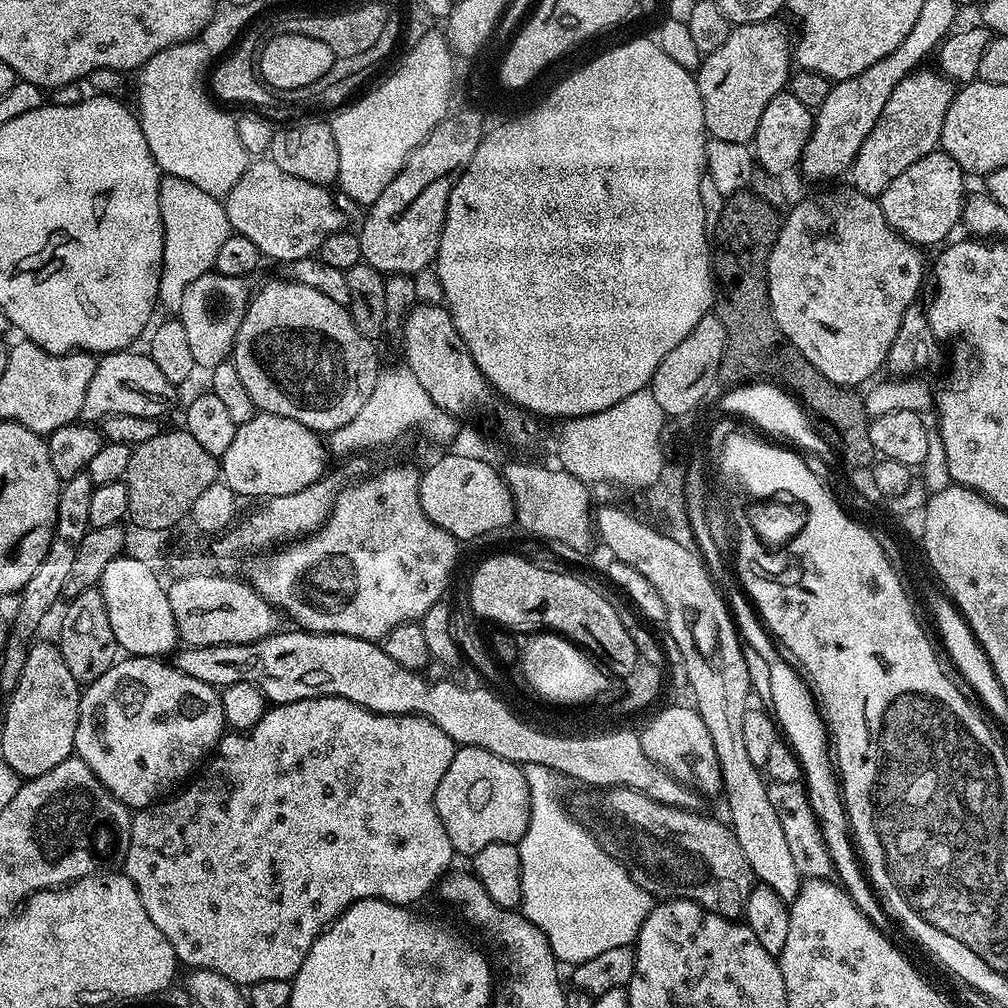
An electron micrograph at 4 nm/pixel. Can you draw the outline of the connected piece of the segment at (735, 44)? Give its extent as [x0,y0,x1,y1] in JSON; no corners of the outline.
[695,23,794,145]

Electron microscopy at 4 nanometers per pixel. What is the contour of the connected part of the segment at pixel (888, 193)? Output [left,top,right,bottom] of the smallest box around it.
[878,150,966,245]

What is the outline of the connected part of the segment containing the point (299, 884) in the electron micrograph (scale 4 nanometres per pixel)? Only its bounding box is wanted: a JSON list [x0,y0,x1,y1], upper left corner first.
[122,696,458,986]

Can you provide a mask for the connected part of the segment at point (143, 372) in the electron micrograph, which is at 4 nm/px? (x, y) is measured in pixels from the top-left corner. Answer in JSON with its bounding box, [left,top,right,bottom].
[81,350,177,422]

